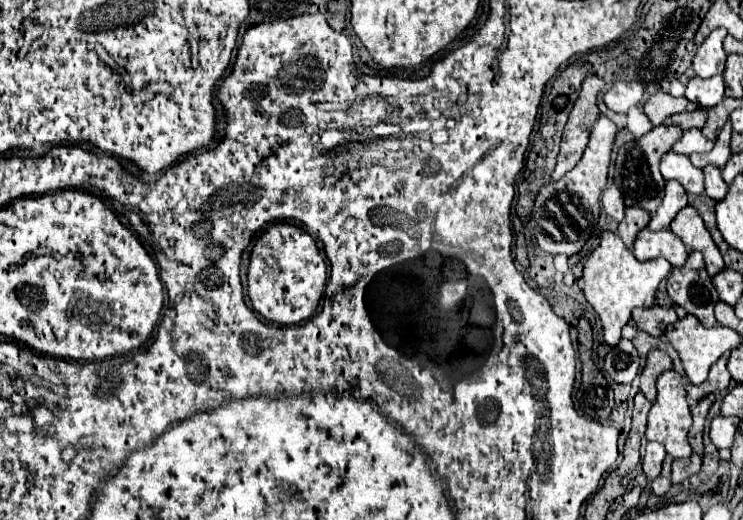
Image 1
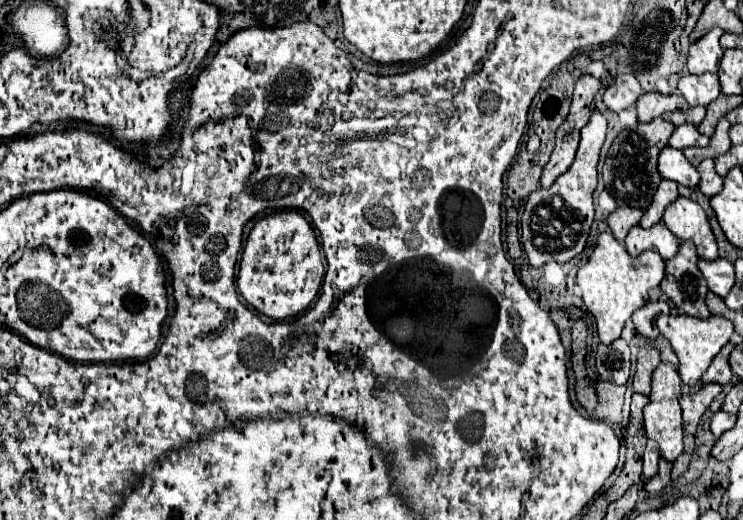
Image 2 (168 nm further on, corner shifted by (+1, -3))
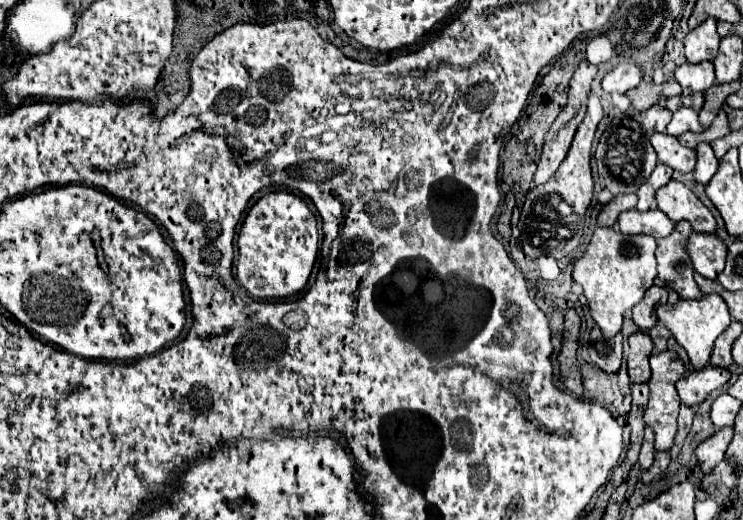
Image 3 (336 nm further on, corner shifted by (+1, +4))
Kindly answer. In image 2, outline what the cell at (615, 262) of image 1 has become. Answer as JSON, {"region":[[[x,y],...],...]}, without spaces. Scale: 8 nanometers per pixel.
{"region":[[[601,233],[597,239],[597,247],[589,261],[577,271],[577,285],[583,291],[585,307],[593,313],[597,321],[597,333],[601,343],[611,345],[621,337],[621,329],[627,319],[631,319],[633,311],[643,307],[649,301],[649,291],[659,287],[665,277],[665,263],[655,251],[645,253],[645,265],[641,265],[635,257],[631,257],[623,245],[611,235]]]}

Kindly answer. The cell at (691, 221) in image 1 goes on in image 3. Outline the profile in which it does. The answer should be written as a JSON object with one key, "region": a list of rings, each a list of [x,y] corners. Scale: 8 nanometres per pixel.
{"region":[[[671,180],[657,192],[657,206],[663,210],[675,224],[687,220],[695,232],[713,234],[715,218],[711,210],[681,182]]]}

